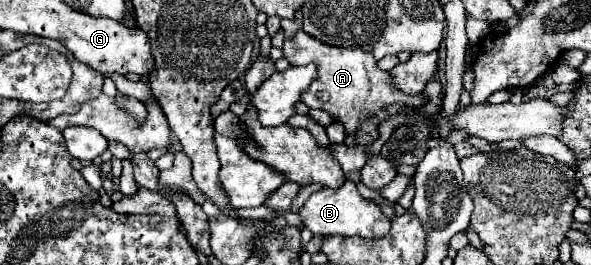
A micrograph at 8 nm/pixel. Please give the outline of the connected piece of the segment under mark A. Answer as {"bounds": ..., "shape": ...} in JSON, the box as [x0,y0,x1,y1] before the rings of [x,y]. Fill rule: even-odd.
{"bounds":[283,30,427,146],"shape":[[[297,30],[295,36],[287,38],[283,44],[283,58],[291,64],[291,66],[299,66],[299,64],[315,64],[317,66],[317,78],[311,82],[311,86],[301,94],[301,100],[309,106],[309,108],[321,108],[325,112],[329,112],[331,116],[339,116],[345,134],[363,134],[365,138],[355,138],[355,142],[359,146],[369,146],[371,144],[371,122],[361,120],[363,110],[367,112],[377,112],[379,108],[383,108],[383,104],[427,104],[427,98],[423,94],[403,94],[397,92],[397,88],[391,86],[389,74],[383,72],[377,64],[375,58],[369,56],[369,52],[361,52],[357,48],[337,48],[337,46],[327,46],[319,40],[315,40],[313,36],[305,34],[303,30]]]}

